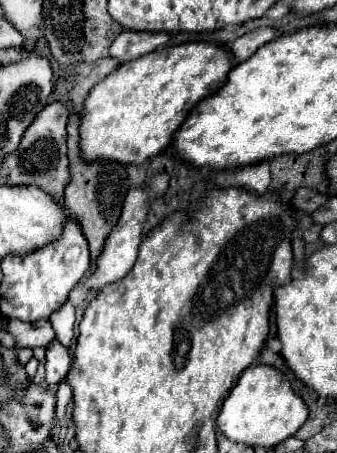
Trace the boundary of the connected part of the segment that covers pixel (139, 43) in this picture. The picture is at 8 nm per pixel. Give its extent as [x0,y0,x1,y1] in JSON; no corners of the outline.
[110,31,170,61]

